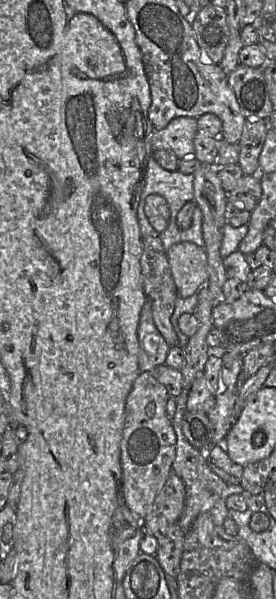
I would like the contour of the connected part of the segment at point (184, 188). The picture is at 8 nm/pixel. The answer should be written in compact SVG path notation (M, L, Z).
M152 157L146 167L145 185L138 203L137 217L142 237L156 237L158 232L151 226L144 213L146 198L151 194L162 196L170 211L170 224L177 226L176 219L185 203L194 199L194 175L163 169Z

